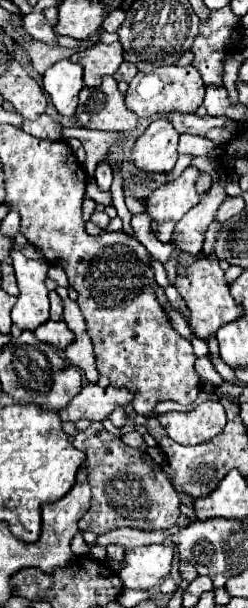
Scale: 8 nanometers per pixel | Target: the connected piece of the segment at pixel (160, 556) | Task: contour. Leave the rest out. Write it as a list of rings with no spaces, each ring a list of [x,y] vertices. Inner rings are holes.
[[[147,544],[135,550],[125,550],[119,578],[125,588],[151,590],[163,576],[169,574],[173,548],[169,544]]]

